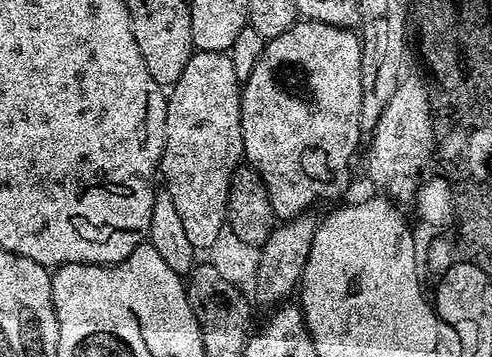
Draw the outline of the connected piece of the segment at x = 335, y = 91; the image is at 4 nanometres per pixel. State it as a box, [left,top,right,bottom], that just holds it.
[240,21,362,220]

